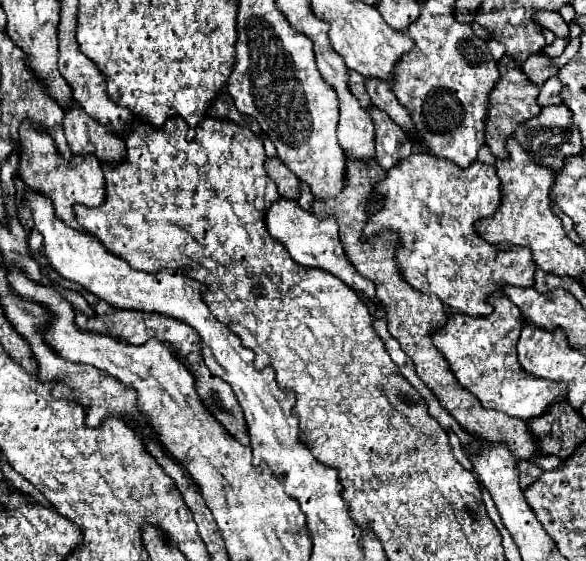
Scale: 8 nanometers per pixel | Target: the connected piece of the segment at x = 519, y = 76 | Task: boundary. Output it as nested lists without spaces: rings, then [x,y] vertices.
[[[503,56],[497,62],[497,66],[499,66],[501,76],[495,82],[495,86],[491,90],[491,96],[489,96],[489,108],[487,108],[487,120],[485,120],[485,144],[489,146],[489,150],[495,158],[507,158],[507,150],[505,150],[507,136],[513,134],[515,126],[519,122],[523,122],[523,118],[531,118],[535,114],[539,114],[539,110],[541,110],[535,104],[539,88],[525,78],[521,68],[515,66],[515,62],[509,56]]]

